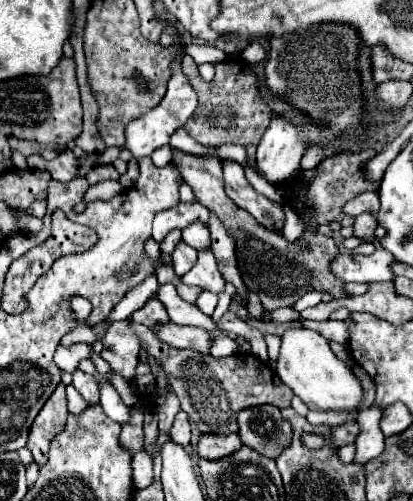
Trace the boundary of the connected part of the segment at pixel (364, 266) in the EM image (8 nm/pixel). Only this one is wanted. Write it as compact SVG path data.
M376 249L372 255L356 255L350 259L348 253L338 255L332 261L332 273L340 275L340 279L358 281L358 283L374 283L374 281L392 281L392 265L396 257L386 249Z

